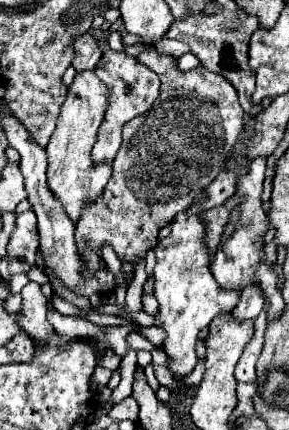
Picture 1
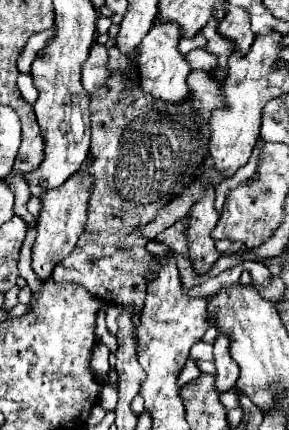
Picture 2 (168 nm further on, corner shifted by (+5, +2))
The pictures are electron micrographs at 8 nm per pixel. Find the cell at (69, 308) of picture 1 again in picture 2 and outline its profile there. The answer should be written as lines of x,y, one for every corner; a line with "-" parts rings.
36,223
28,227
28,233
26,233
24,239
26,239
26,241
22,243
22,249
20,249
18,271
20,271
20,275
26,279
28,287
30,287
32,291
36,291
36,289
40,287
40,283
42,283
42,281
36,281
36,273
32,273
32,267
30,267
30,249
32,249
34,239
36,239

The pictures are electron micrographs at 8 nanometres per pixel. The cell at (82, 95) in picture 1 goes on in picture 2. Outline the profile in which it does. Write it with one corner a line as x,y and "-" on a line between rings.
84,165
84,169
80,173
76,173
76,177
70,177
60,189
50,189
42,197
44,209
40,213
40,221
36,227
38,237
32,247
32,269
40,281
50,279
52,269
64,257
68,257
68,253
74,249
80,233
84,231
86,215
88,215
88,191
86,189
88,189
88,165

